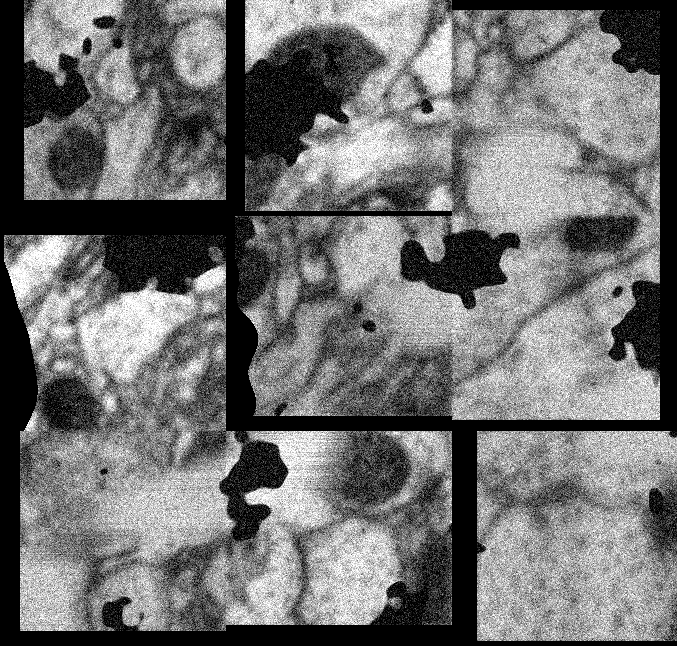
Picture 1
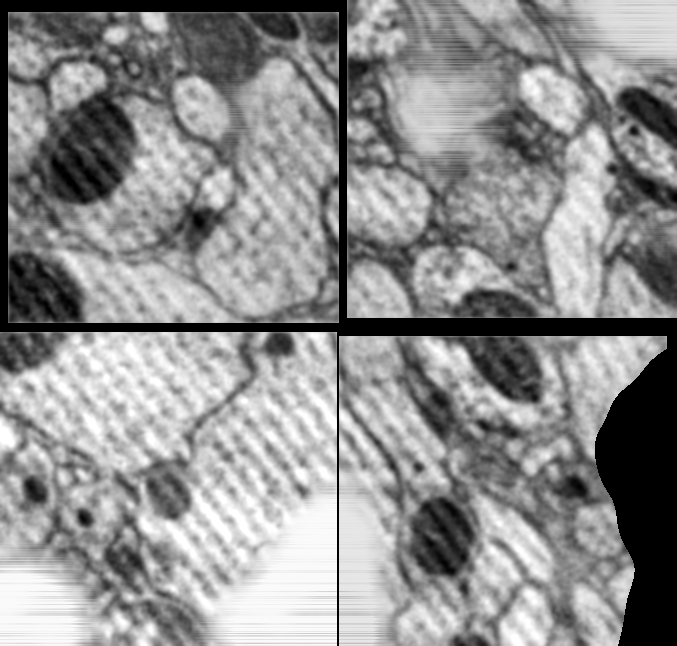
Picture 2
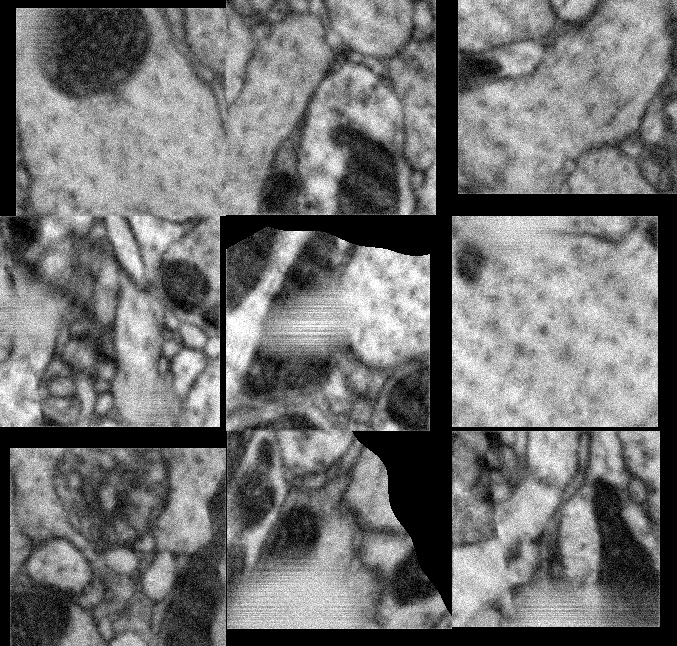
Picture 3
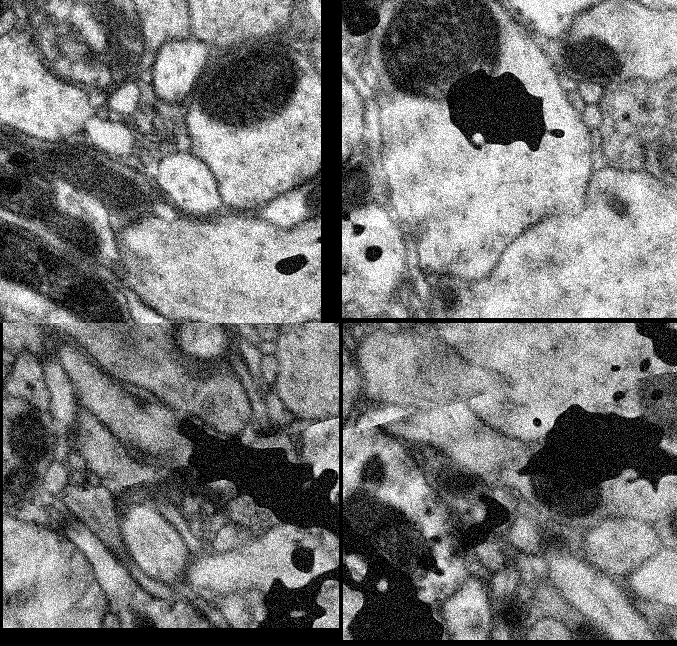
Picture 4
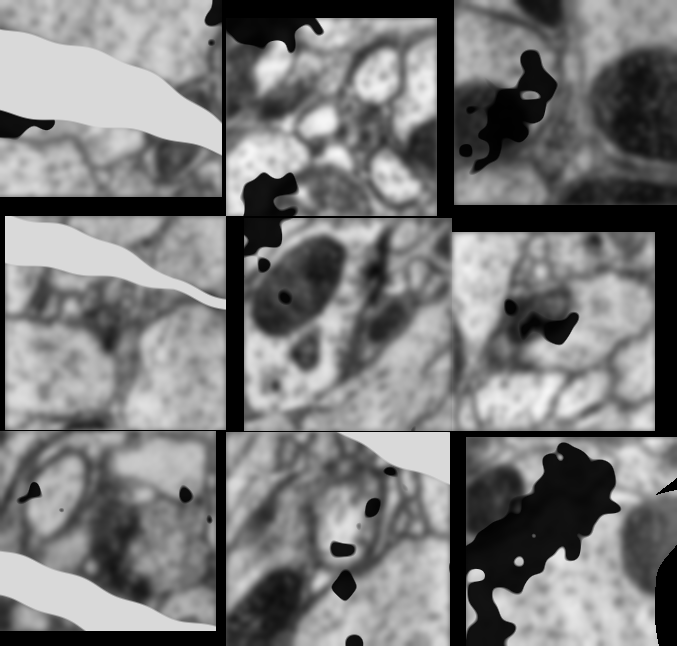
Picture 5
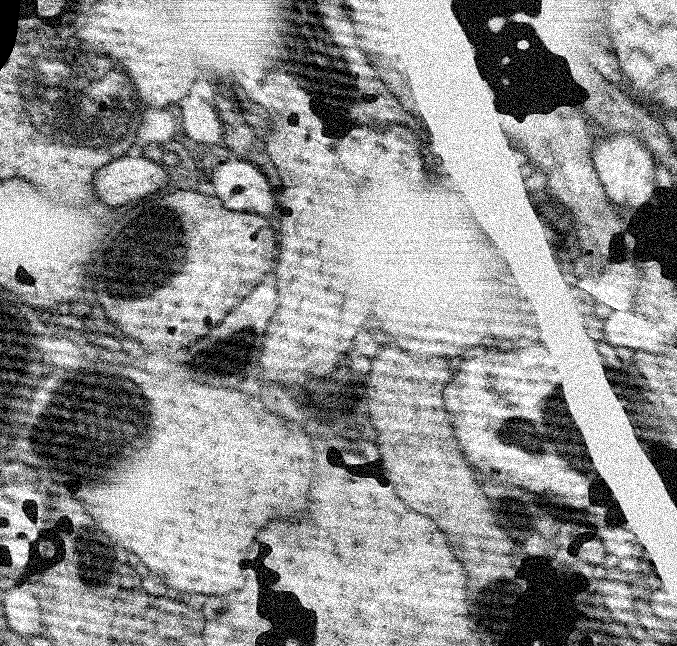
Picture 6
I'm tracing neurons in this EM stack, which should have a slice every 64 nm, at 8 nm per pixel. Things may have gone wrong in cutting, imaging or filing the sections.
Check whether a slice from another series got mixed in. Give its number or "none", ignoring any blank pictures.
none

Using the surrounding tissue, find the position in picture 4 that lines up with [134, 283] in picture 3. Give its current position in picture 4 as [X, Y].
[68, 403]

